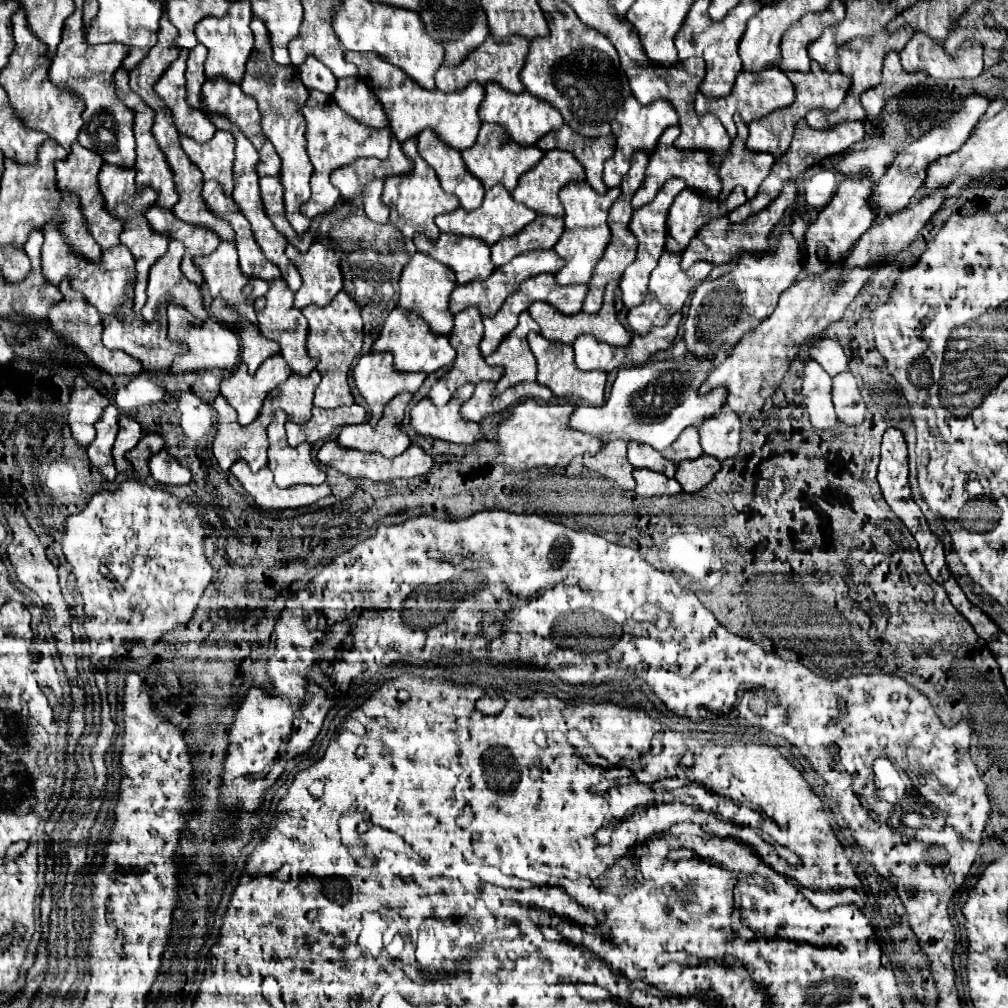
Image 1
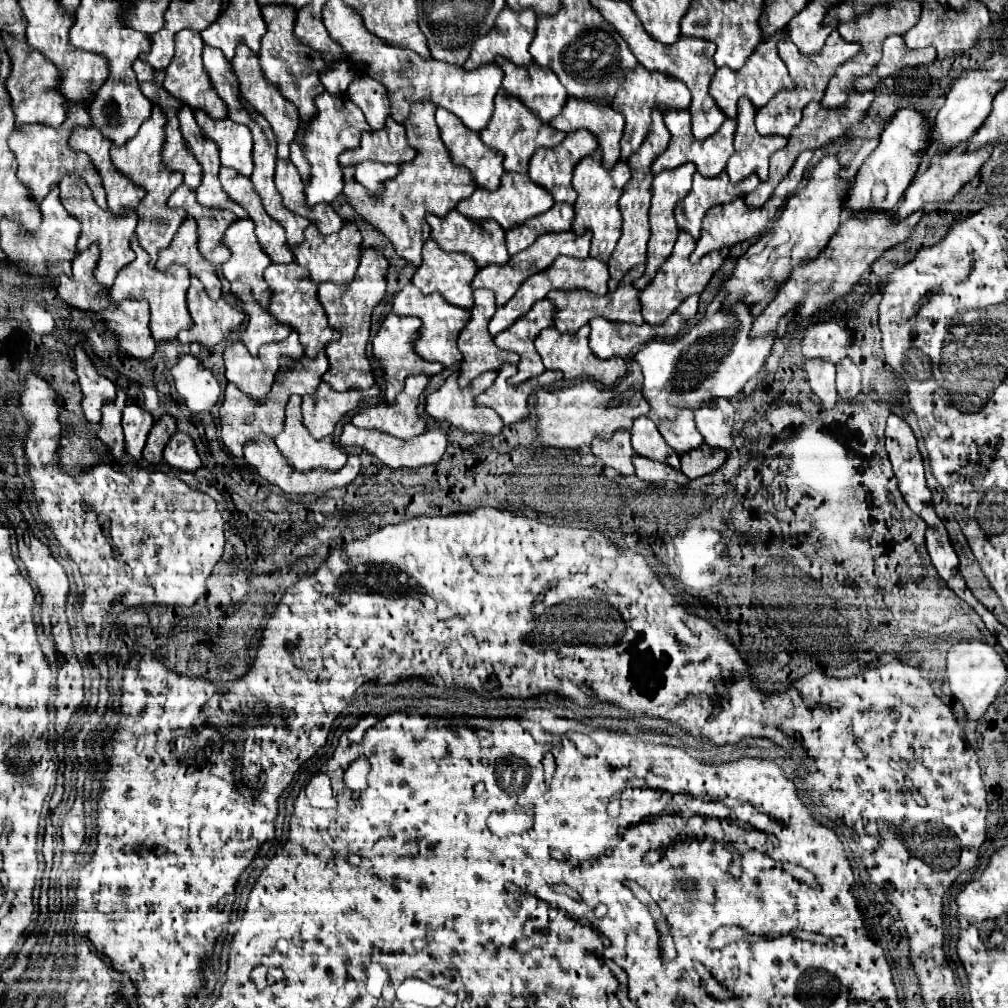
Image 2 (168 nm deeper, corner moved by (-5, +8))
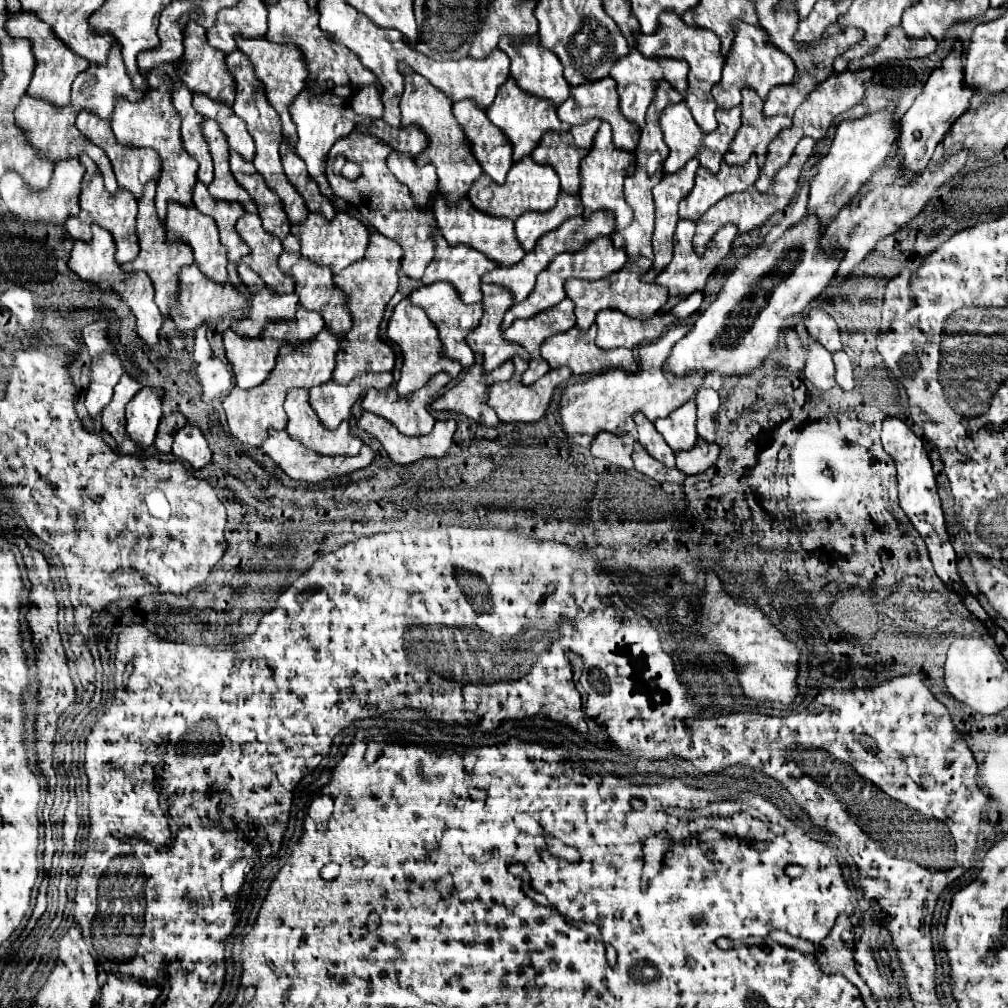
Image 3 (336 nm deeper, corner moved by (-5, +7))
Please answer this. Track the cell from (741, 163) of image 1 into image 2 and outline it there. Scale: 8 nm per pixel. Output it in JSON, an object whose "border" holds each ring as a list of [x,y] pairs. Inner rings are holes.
{"border":[[[739,98],[739,116],[737,116],[737,132],[735,132],[735,152],[729,158],[727,164],[727,174],[733,184],[745,180],[749,174],[757,174],[761,182],[767,180],[767,170],[769,170],[769,158],[773,152],[785,148],[787,138],[783,136],[761,136],[755,130],[755,108],[747,98]]]}

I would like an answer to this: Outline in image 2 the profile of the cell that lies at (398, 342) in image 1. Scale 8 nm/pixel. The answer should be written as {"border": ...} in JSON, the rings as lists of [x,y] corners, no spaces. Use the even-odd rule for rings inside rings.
{"border":[[[407,284],[393,300],[393,312],[399,316],[417,316],[421,320],[421,328],[417,330],[417,336],[413,338],[413,346],[415,352],[429,362],[439,362],[443,366],[453,366],[457,362],[463,360],[461,350],[457,348],[457,336],[461,332],[461,328],[467,324],[469,320],[469,312],[463,308],[457,308],[449,302],[445,302],[439,292],[433,294],[421,294],[417,292],[417,288],[413,284]]]}

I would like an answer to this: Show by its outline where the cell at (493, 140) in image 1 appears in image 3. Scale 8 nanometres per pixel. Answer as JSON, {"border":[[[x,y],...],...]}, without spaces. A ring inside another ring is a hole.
{"border":[[[509,77],[505,85],[501,85],[493,105],[489,105],[489,109],[487,109],[487,117],[513,143],[513,159],[515,161],[529,155],[539,145],[541,137],[547,131],[565,133],[571,129],[571,125],[565,125],[559,121],[559,117],[555,113],[555,105],[549,105],[549,101],[541,101],[541,97],[529,97],[529,93],[521,93],[521,89],[517,89],[517,83],[513,83],[513,77]]]}

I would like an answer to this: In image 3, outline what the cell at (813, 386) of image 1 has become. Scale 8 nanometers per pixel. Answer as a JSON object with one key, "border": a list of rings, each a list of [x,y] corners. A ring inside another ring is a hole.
{"border":[[[799,323],[795,327],[795,331],[799,333],[803,347],[807,349],[807,361],[805,361],[805,367],[803,367],[803,375],[821,391],[835,387],[835,369],[833,369],[831,353],[821,343],[813,341],[807,335],[807,329],[805,329],[803,323]]]}

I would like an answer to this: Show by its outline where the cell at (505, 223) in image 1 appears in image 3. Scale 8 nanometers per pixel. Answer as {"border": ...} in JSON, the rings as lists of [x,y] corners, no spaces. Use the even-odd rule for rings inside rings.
{"border":[[[529,155],[529,157],[525,157],[525,161],[513,163],[503,185],[489,181],[489,177],[485,177],[485,173],[481,177],[477,177],[477,181],[473,181],[473,185],[469,189],[469,199],[473,201],[473,205],[479,211],[483,211],[487,215],[507,217],[507,219],[515,221],[525,211],[547,211],[547,209],[551,209],[557,201],[559,191],[561,191],[561,185],[557,181],[557,173],[553,173],[553,169],[549,169],[549,165],[535,163],[533,157]]]}

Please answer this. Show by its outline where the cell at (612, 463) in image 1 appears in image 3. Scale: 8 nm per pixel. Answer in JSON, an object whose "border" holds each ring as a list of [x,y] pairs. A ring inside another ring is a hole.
{"border":[[[599,433],[591,443],[591,453],[595,457],[601,457],[621,469],[633,469],[633,445],[635,439],[631,435],[611,435],[611,433]]]}

